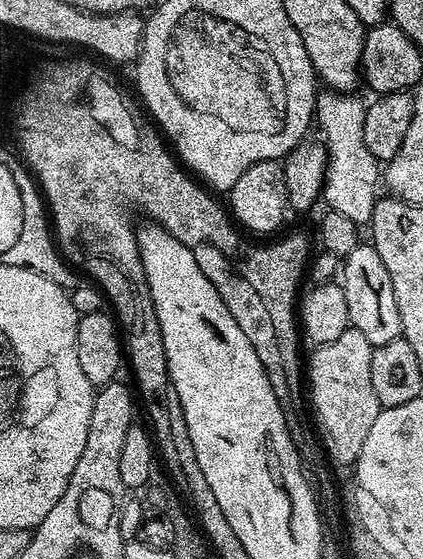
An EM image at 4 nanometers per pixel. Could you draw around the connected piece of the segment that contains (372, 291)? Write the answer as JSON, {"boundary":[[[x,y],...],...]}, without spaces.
{"boundary":[[[360,244],[357,248],[353,248],[353,252],[349,252],[347,258],[342,259],[341,285],[345,292],[347,321],[350,329],[361,332],[361,336],[365,336],[365,340],[369,340],[371,347],[374,348],[381,344],[389,344],[389,340],[402,335],[401,316],[397,312],[397,296],[393,296],[393,280],[389,280],[389,272],[386,270],[381,256],[377,256],[374,246]]]}

